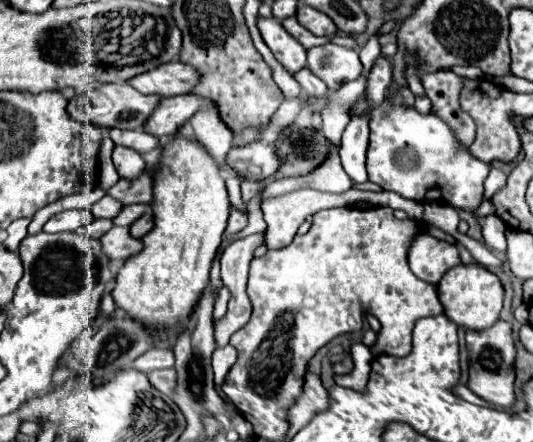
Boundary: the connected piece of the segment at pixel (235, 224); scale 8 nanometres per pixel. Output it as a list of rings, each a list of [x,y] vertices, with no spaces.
[[[231,206],[231,214],[229,214],[227,230],[225,230],[225,238],[227,238],[229,234],[235,234],[235,232],[243,230],[245,226],[247,226],[247,216],[245,216],[245,212],[241,212],[241,210],[237,210],[235,206]]]

